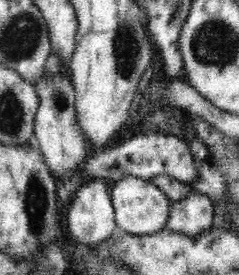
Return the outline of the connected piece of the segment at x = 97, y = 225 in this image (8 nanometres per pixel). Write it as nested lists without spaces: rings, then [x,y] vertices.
[[[104,178],[83,184],[72,199],[66,224],[69,236],[83,247],[96,247],[110,239],[116,226],[110,182]]]

